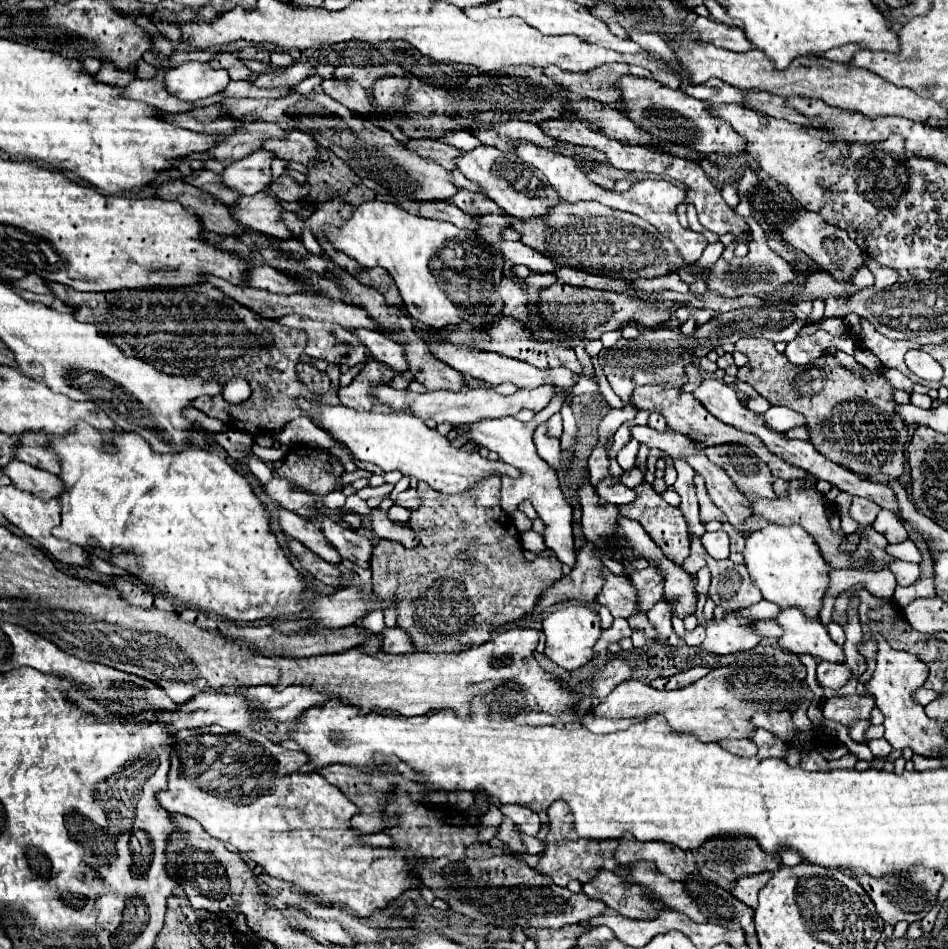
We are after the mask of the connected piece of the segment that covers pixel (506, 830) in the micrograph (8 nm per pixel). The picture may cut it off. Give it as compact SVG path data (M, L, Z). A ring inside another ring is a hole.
M505 817L501 827L499 827L499 835L497 835L501 841L505 841L515 853L525 853L525 845L523 845L523 839L521 839L521 833L515 829L515 823Z

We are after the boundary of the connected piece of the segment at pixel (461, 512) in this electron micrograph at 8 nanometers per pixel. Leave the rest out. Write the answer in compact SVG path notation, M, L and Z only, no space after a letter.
M489 477L477 483L475 489L459 495L445 495L425 483L419 483L417 491L421 507L411 511L409 525L419 535L421 543L415 549L405 549L395 541L379 541L373 551L373 591L379 597L399 597L397 625L409 633L419 651L453 653L465 647L483 645L497 627L529 615L541 591L561 579L561 563L555 555L525 561L519 531L515 529L511 515L507 515L499 505L499 489L499 477Z

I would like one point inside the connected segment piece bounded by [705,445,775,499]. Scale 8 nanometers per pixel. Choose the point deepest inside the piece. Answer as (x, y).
(752, 477)

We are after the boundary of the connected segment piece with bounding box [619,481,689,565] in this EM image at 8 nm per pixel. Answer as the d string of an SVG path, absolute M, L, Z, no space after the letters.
M647 481L639 483L635 489L635 501L633 503L627 503L627 505L621 505L619 507L619 513L621 517L625 519L633 519L633 521L639 521L643 525L643 529L647 531L647 535L657 543L657 547L661 547L663 555L673 561L675 565L681 565L685 561L685 557L689 555L689 539L687 539L687 533L685 533L685 519L683 519L683 513L681 509L677 507L671 507L669 503L663 501L663 497L659 497Z

